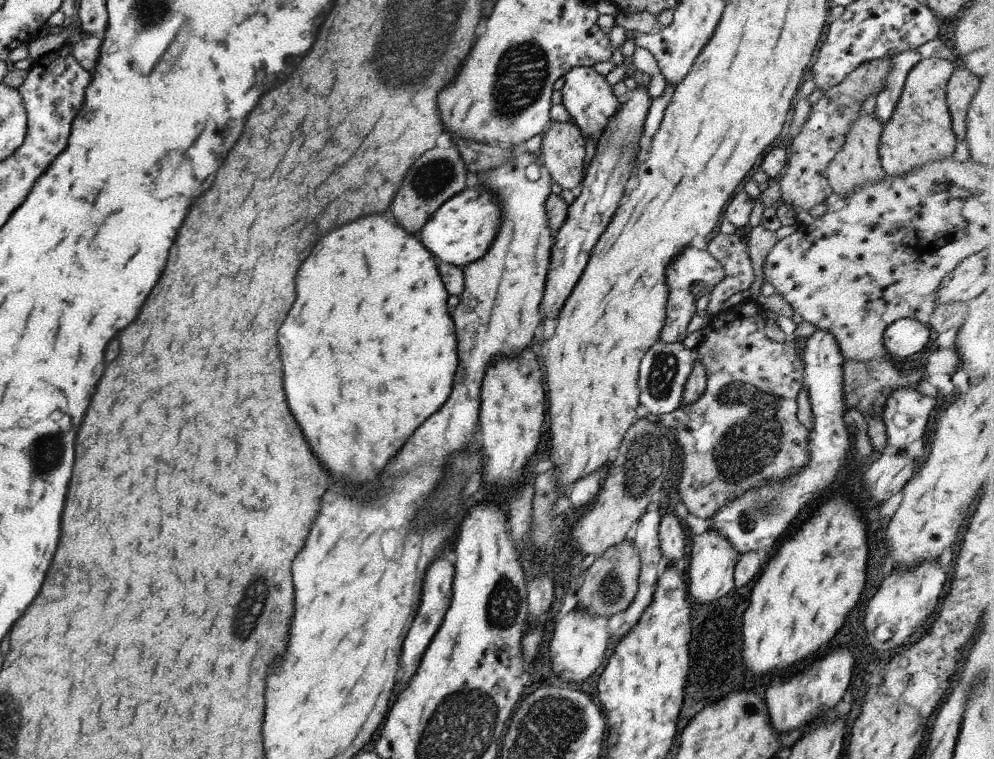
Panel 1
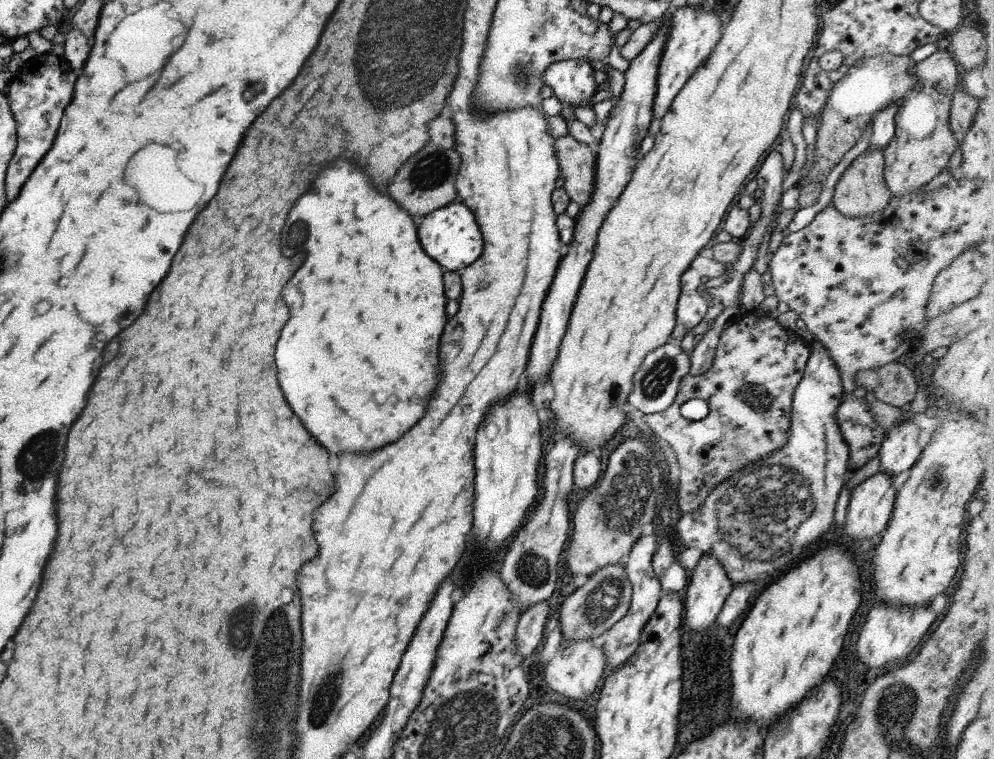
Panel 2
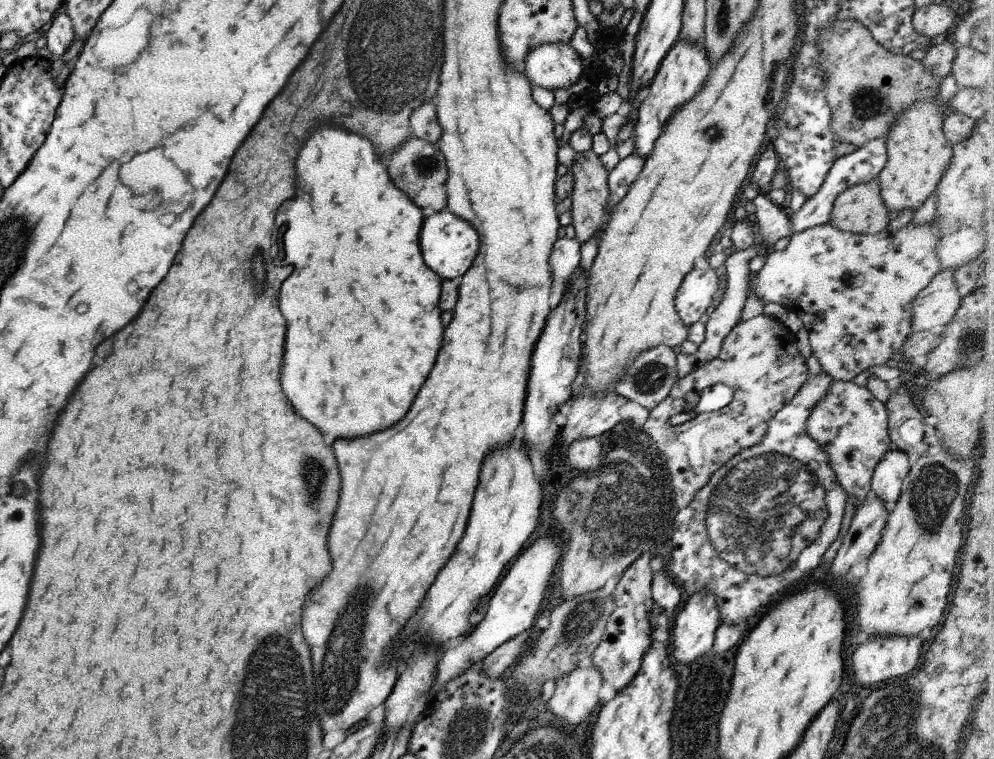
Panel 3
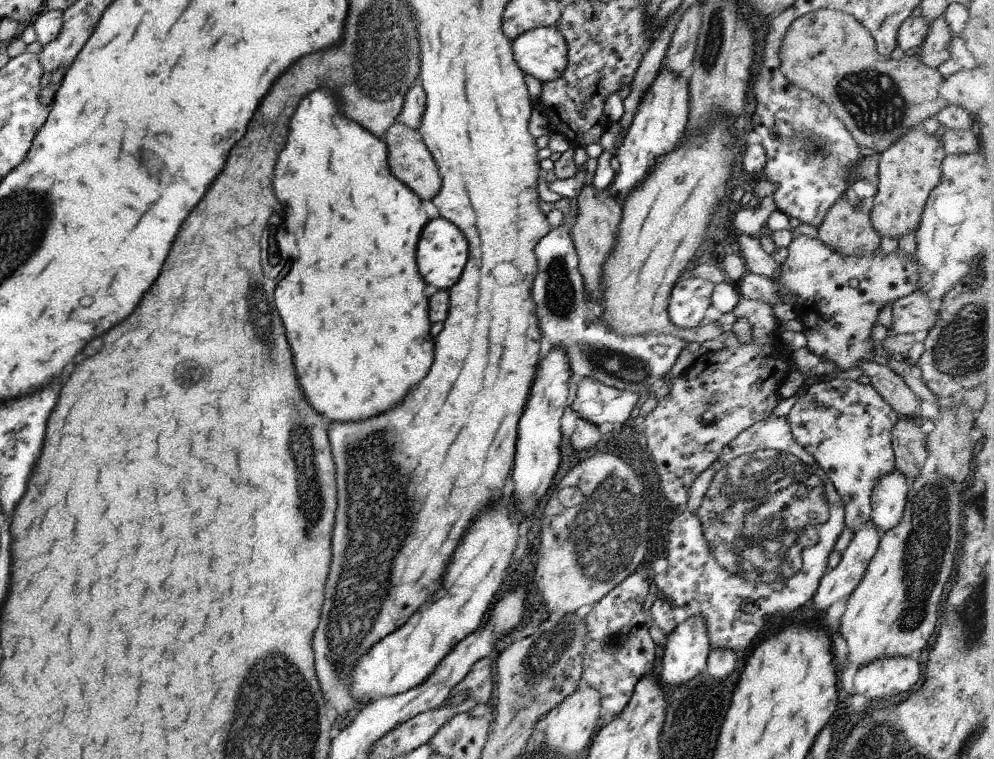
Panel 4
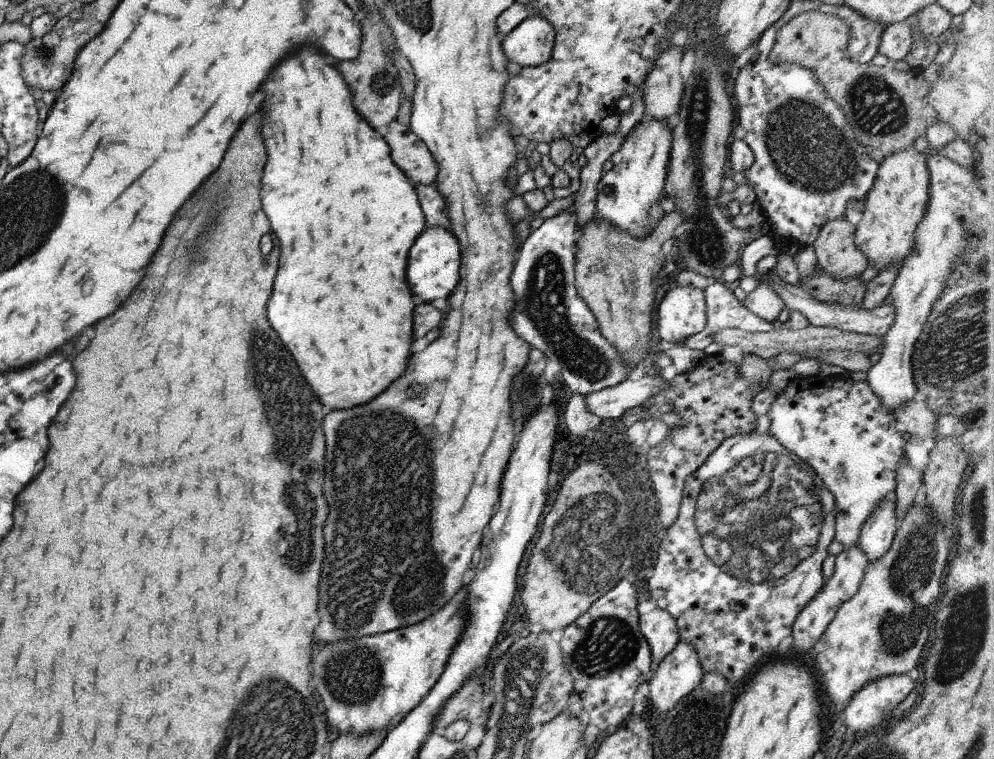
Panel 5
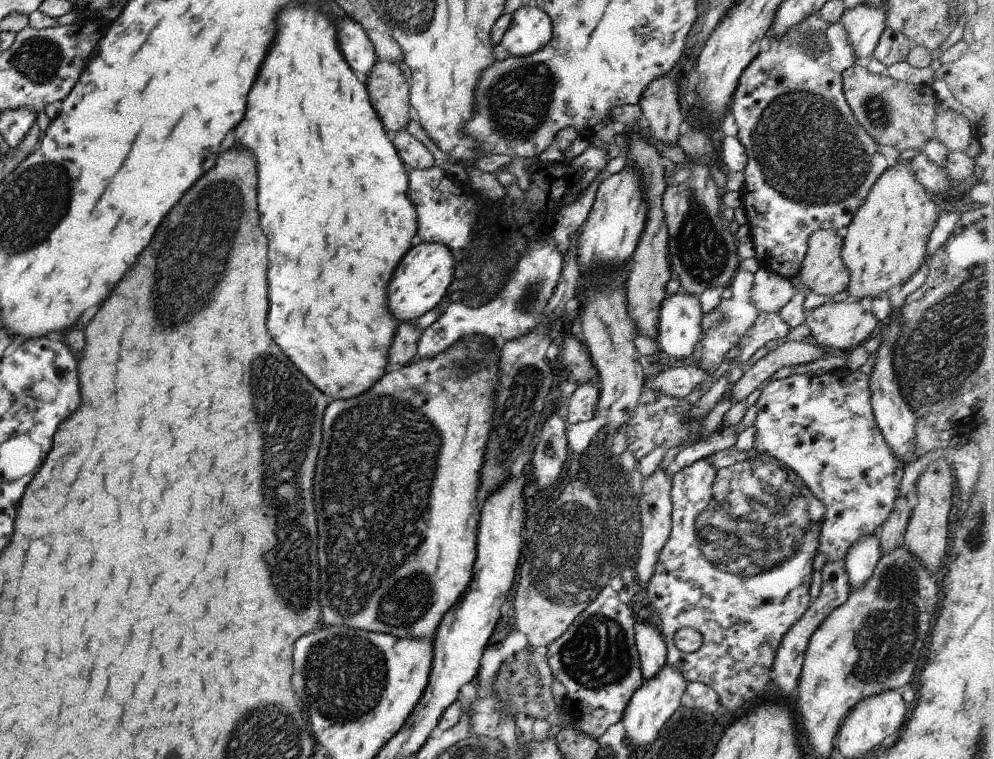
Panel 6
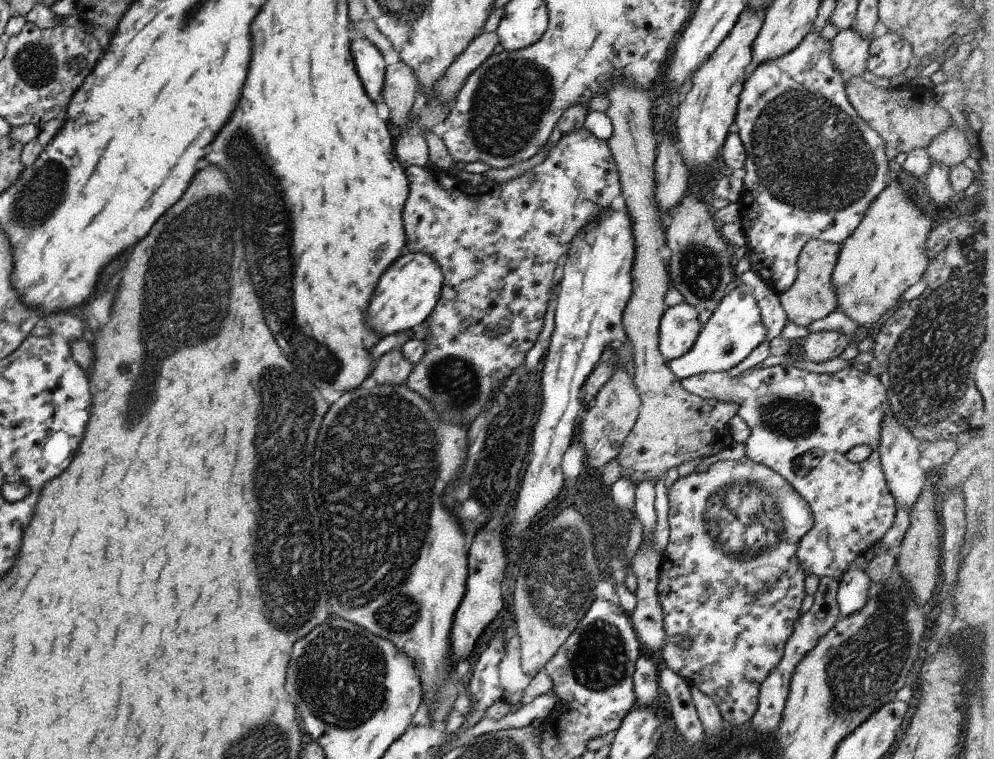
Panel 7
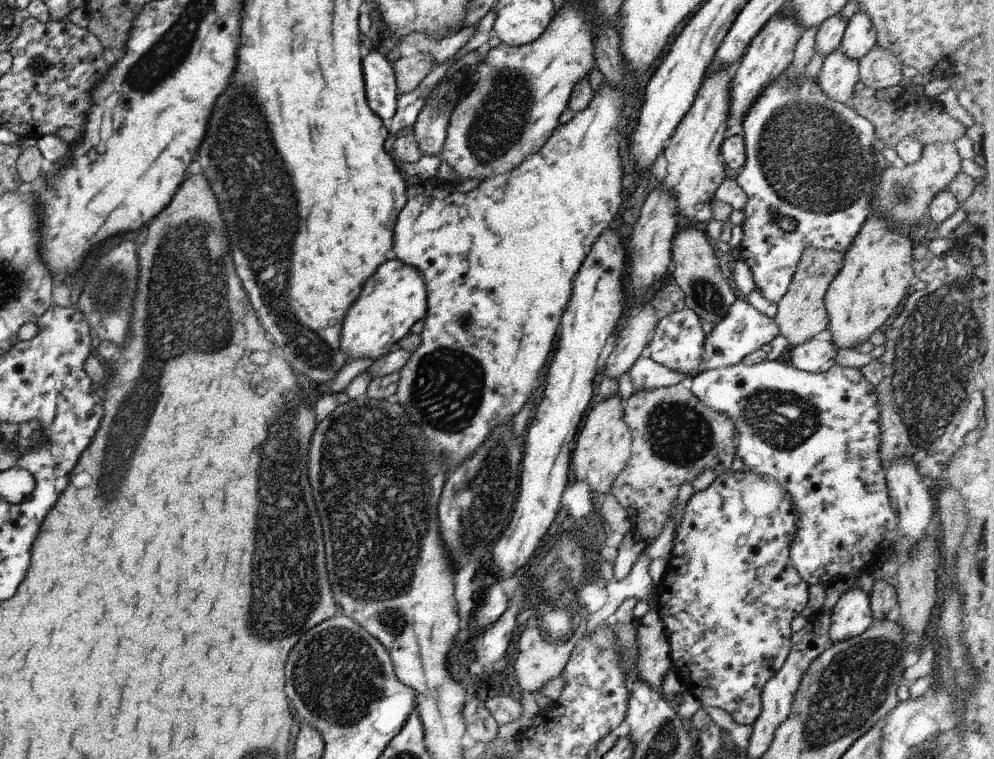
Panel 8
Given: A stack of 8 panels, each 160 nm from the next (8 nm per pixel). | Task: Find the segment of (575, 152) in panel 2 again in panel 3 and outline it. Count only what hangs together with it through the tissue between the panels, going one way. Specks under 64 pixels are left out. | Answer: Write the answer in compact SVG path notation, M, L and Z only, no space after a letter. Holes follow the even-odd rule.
M591 149L575 153L569 172L572 176L572 191L569 196L571 208L569 213L571 217L570 224L574 228L573 238L579 244L595 235L598 236L599 240L609 214L606 212L608 197L606 176L608 173L603 169L599 157Z

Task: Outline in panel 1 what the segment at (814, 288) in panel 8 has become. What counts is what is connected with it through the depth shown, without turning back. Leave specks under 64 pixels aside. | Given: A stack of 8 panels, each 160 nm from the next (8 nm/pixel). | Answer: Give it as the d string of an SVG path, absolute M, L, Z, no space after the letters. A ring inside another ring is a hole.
M861 114L851 121L844 141L826 168L825 179L833 193L846 197L862 184L882 179L885 174L878 157L878 146L882 124L871 114Z

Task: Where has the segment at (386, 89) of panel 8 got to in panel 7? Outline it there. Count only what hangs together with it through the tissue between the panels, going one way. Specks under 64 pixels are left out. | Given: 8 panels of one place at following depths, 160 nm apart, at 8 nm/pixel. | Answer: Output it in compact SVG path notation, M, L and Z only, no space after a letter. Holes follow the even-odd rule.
M364 37L351 42L351 56L367 98L375 105L382 102L385 63L381 59L381 53Z

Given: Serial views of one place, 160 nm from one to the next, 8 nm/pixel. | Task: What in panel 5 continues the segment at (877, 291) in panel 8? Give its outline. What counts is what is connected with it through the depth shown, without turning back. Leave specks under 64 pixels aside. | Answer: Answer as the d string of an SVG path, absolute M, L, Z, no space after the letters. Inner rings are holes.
M912 145L899 152L886 153L866 194L861 219L853 232L853 242L855 250L863 252L867 265L872 263L878 273L887 266L902 263L905 256L913 252L915 228L923 220L929 200L929 174L925 166L928 154L928 151L917 152Z

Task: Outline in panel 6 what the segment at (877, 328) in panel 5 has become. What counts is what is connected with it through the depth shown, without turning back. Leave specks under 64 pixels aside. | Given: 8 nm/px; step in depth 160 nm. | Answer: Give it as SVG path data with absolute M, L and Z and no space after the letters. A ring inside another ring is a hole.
M832 300L821 304L809 312L804 312L805 325L809 327L809 335L815 340L817 346L821 346L835 354L847 353L858 345L862 345L864 340L873 336L880 323L871 312L867 312L859 302L847 300L838 302Z

